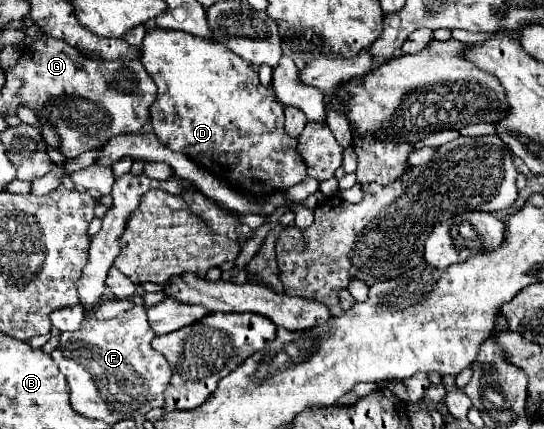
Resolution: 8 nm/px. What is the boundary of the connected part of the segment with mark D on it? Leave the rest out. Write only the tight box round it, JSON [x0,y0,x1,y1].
[140,29,306,197]

